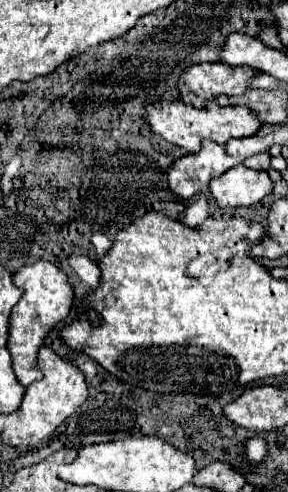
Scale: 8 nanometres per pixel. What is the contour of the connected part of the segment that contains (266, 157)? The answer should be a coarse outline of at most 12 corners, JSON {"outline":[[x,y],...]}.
{"outline":[[266,151],[248,157],[244,165],[250,169],[268,169],[270,153]]}

